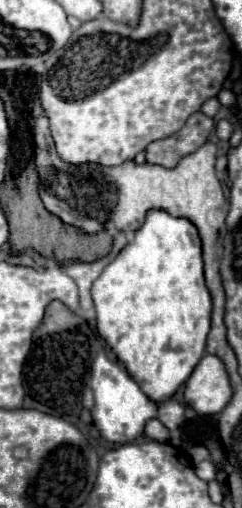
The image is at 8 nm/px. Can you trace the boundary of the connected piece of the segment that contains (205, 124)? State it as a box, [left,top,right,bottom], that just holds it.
[147,111,213,167]

